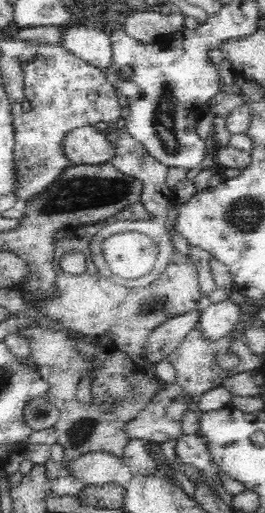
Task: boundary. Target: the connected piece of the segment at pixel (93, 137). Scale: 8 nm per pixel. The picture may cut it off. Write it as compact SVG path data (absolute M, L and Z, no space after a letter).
M93 126L79 127L68 133L64 139L64 150L72 165L108 164L117 153L117 146L108 138L108 134L100 133Z

